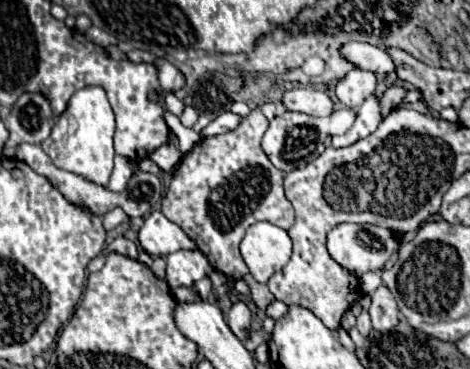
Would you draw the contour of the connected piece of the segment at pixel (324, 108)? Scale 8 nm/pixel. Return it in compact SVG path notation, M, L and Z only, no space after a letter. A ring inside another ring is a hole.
M293 88L283 94L283 106L291 112L303 112L311 116L329 116L335 108L331 98L315 88Z

